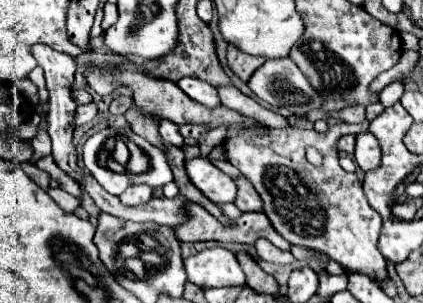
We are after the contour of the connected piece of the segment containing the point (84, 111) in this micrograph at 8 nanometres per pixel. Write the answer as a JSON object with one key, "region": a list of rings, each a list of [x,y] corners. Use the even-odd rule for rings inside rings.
{"region":[[[88,103],[88,105],[78,105],[76,113],[74,113],[74,125],[86,125],[90,121],[94,121],[96,117],[96,105],[94,103]]]}

